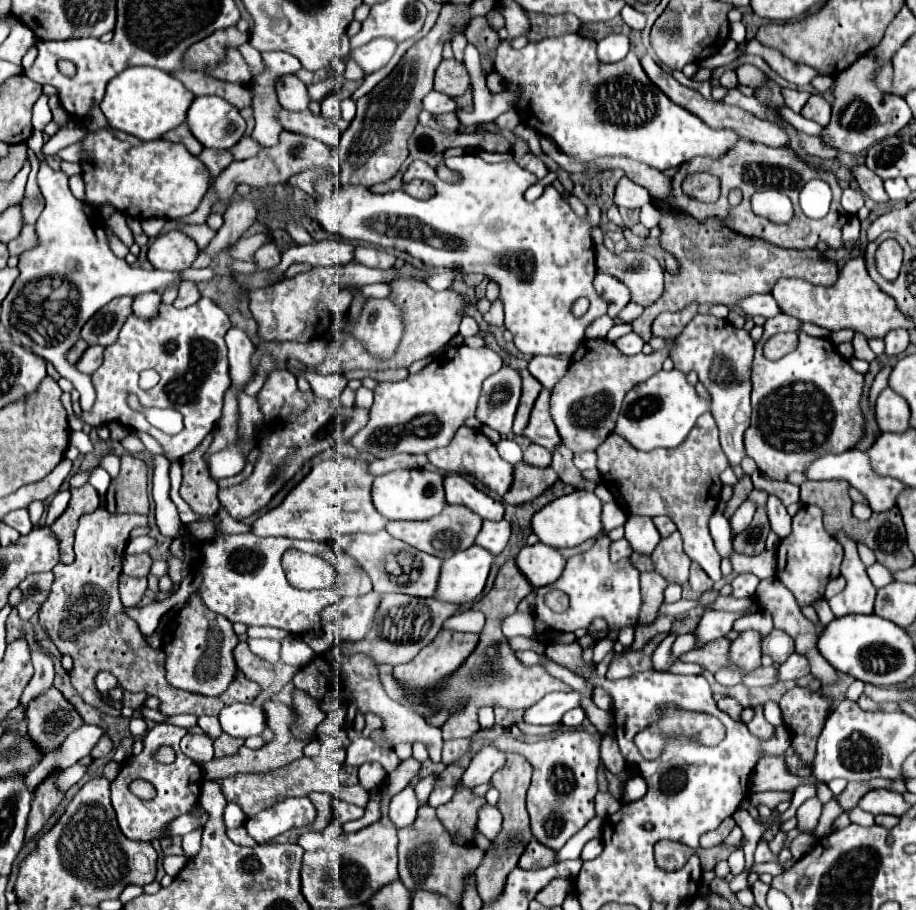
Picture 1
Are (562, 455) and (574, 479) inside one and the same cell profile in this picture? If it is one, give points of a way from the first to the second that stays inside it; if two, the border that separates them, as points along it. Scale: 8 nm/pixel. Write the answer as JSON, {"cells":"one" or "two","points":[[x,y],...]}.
{"cells":"one","points":[[568,466]]}

